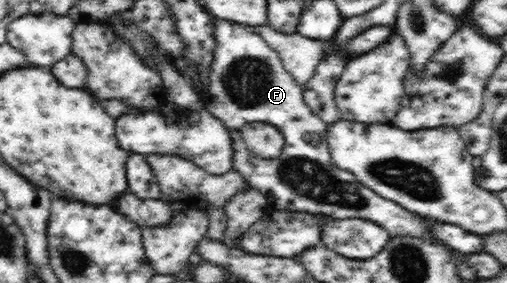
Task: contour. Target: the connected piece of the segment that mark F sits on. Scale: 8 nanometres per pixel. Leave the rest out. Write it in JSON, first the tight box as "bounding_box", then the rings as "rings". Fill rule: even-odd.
{"bounding_box":[204,17,439,241],"rings":[[[213,17],[215,24],[215,40],[216,40],[216,51],[213,55],[213,62],[209,67],[209,88],[207,89],[204,97],[205,97],[205,107],[207,110],[214,115],[214,117],[220,119],[220,121],[224,122],[224,126],[226,126],[229,131],[235,136],[235,140],[232,143],[234,149],[236,151],[244,151],[244,149],[240,149],[240,145],[242,145],[242,141],[240,140],[240,135],[245,131],[246,125],[252,122],[262,122],[269,123],[279,129],[282,132],[282,135],[285,139],[284,147],[280,152],[280,155],[277,158],[272,158],[272,165],[266,165],[266,169],[248,169],[248,165],[250,165],[250,159],[254,159],[254,157],[258,157],[256,154],[248,154],[248,159],[240,159],[240,157],[244,157],[244,155],[236,155],[236,163],[244,163],[244,165],[234,165],[232,169],[240,172],[242,177],[245,177],[245,180],[248,182],[249,187],[253,187],[257,189],[259,193],[268,197],[268,203],[270,206],[270,210],[278,210],[278,211],[291,211],[291,212],[306,212],[309,214],[322,214],[327,215],[328,217],[333,217],[334,219],[348,219],[348,218],[362,218],[362,219],[370,219],[374,223],[380,224],[380,227],[384,227],[384,229],[388,230],[391,236],[410,236],[417,237],[417,239],[428,239],[429,241],[439,241],[439,237],[431,234],[430,228],[430,220],[424,218],[423,216],[416,215],[407,209],[404,209],[399,203],[396,203],[390,199],[384,199],[384,196],[378,195],[375,191],[372,191],[369,187],[364,187],[364,184],[356,181],[356,176],[352,175],[352,172],[348,172],[343,168],[336,167],[331,158],[330,148],[327,144],[327,125],[323,119],[320,119],[318,115],[315,114],[314,111],[311,111],[311,108],[307,106],[306,100],[303,98],[303,86],[300,86],[299,83],[288,73],[287,69],[284,69],[283,63],[281,62],[280,56],[276,50],[272,50],[268,43],[266,43],[265,39],[254,33],[251,30],[250,26],[241,26],[240,24],[234,22],[226,22],[223,19]]]}

